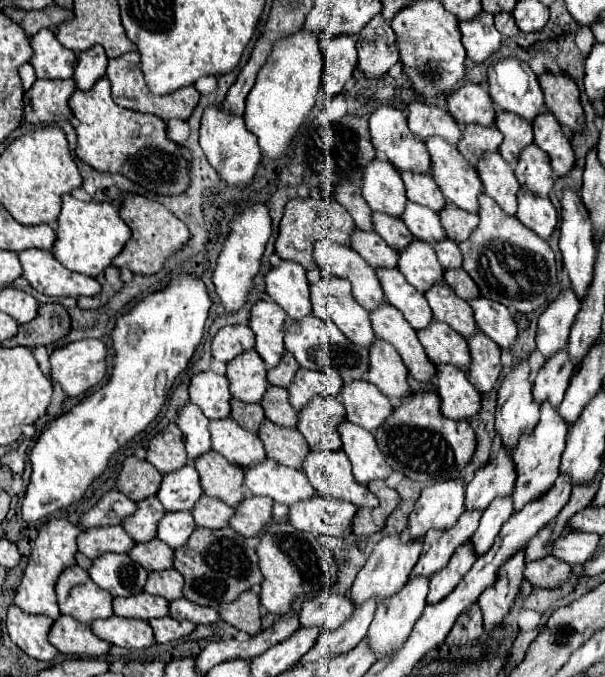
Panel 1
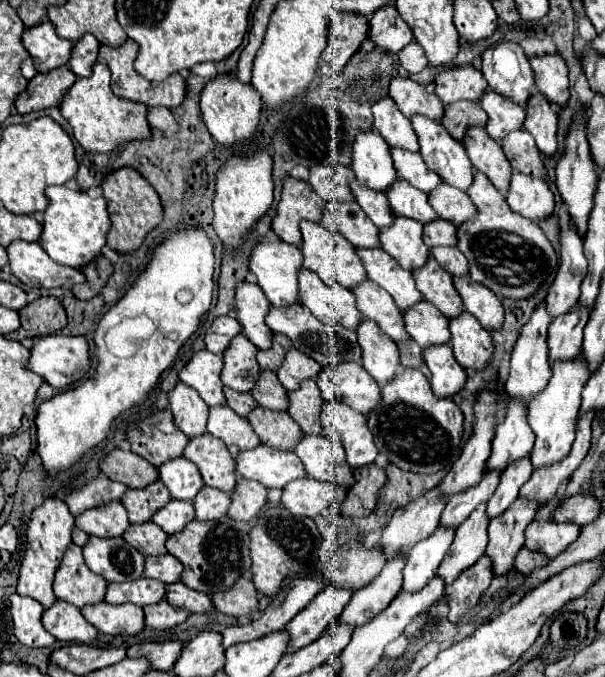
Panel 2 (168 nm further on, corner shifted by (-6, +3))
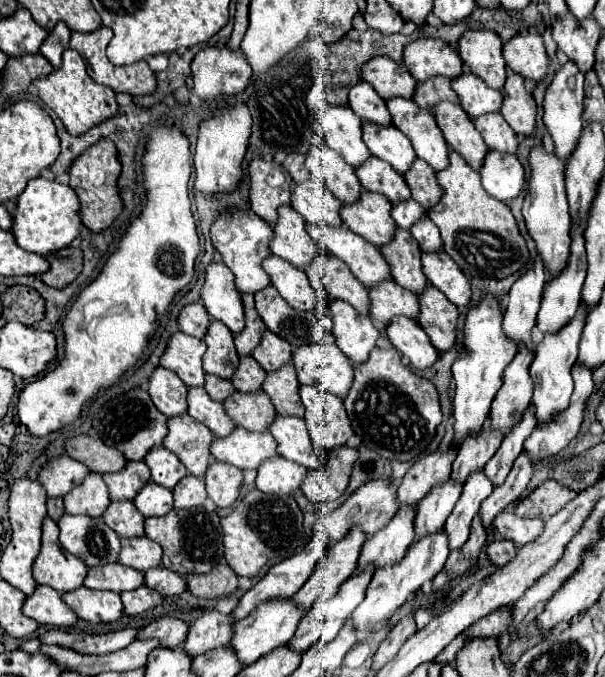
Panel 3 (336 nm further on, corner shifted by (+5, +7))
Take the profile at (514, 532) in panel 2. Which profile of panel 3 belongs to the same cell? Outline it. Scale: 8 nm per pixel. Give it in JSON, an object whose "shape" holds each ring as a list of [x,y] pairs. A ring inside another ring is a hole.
{"shape":[[[521,452],[521,456],[517,456],[505,484],[493,488],[493,494],[487,496],[481,504],[481,518],[483,518],[485,528],[491,528],[495,516],[523,496],[531,476],[533,476],[533,462],[529,460],[529,456],[525,456],[525,452]]]}

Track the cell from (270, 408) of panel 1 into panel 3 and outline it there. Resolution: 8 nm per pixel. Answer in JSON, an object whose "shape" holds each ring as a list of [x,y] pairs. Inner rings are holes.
{"shape":[[[241,356],[239,368],[231,376],[231,382],[239,392],[255,392],[255,390],[261,390],[265,376],[267,372],[257,364],[253,356]]]}

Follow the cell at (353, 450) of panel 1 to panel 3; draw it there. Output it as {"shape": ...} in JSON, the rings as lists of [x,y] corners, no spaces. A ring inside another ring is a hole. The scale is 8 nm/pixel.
{"shape":[[[299,386],[299,396],[305,406],[307,432],[315,448],[337,448],[353,436],[341,398],[313,386]]]}

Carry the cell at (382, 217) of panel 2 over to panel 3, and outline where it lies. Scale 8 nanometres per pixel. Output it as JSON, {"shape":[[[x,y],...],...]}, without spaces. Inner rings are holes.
{"shape":[[[325,142],[311,146],[305,166],[311,172],[311,178],[323,182],[341,202],[349,204],[359,198],[361,184],[353,166],[341,160],[341,156],[337,156],[337,152],[333,152]]]}

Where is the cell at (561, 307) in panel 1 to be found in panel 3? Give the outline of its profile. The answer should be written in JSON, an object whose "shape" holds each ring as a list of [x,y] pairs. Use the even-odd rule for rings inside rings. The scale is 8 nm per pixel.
{"shape":[[[535,146],[529,152],[529,168],[531,178],[527,184],[527,194],[523,202],[523,218],[527,224],[527,232],[537,244],[537,250],[545,262],[545,270],[549,276],[557,276],[561,268],[565,266],[565,260],[569,256],[569,228],[571,228],[571,216],[569,216],[569,204],[565,194],[565,164],[557,154],[547,154],[543,146]]]}

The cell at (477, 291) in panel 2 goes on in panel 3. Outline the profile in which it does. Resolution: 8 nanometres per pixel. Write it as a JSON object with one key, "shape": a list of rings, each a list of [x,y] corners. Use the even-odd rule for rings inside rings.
{"shape":[[[445,250],[437,252],[437,256],[433,256],[433,252],[421,252],[421,264],[427,280],[437,290],[441,290],[455,306],[469,304],[471,300],[469,280],[461,272],[461,268],[457,268],[457,264],[453,264],[453,260],[445,256]]]}

